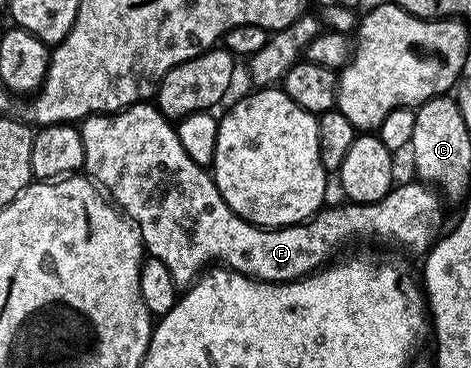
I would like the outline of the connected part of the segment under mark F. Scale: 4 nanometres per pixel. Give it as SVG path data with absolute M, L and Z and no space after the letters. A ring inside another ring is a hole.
M154 103L130 105L116 113L96 113L81 122L80 132L84 143L85 172L133 221L134 228L142 236L145 252L160 259L160 263L168 267L168 275L172 275L174 286L179 291L189 289L207 267L217 265L234 269L257 281L296 281L323 268L335 256L333 253L349 241L383 241L386 245L395 245L398 249L407 249L410 253L422 255L443 232L443 198L431 186L417 179L411 179L406 186L402 186L402 183L395 184L390 193L376 203L341 203L335 209L323 207L309 221L301 221L298 225L253 225L236 215L236 211L232 211L228 203L224 203L213 176L203 166L192 161L177 137L175 126Z

